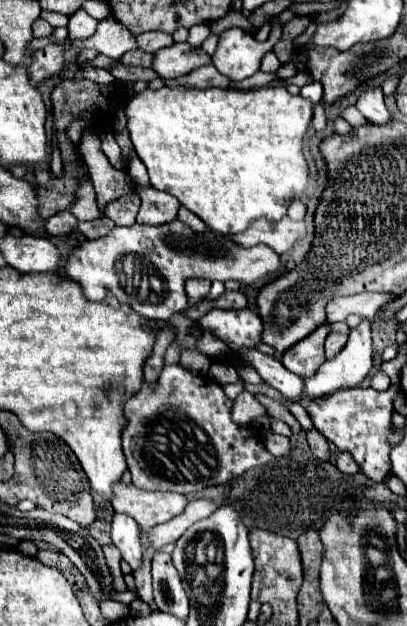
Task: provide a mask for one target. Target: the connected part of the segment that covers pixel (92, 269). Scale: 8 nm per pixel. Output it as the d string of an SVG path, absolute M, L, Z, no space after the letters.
M180 220L160 226L116 226L104 238L86 240L66 262L68 276L80 284L88 300L100 302L110 292L120 302L132 306L140 316L156 322L166 322L172 314L180 312L180 286L184 286L190 276L254 284L266 274L278 274L280 268L280 256L264 244L244 248L230 236L216 234L214 230L206 234L194 232Z

